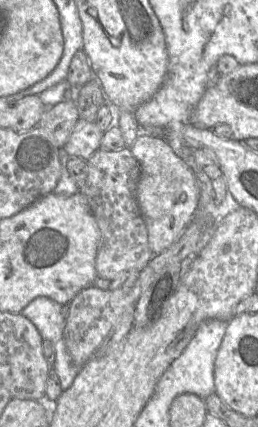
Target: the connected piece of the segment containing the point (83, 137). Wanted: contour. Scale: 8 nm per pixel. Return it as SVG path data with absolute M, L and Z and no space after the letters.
M79 118L64 148L70 157L87 161L100 149L103 133L95 122Z

